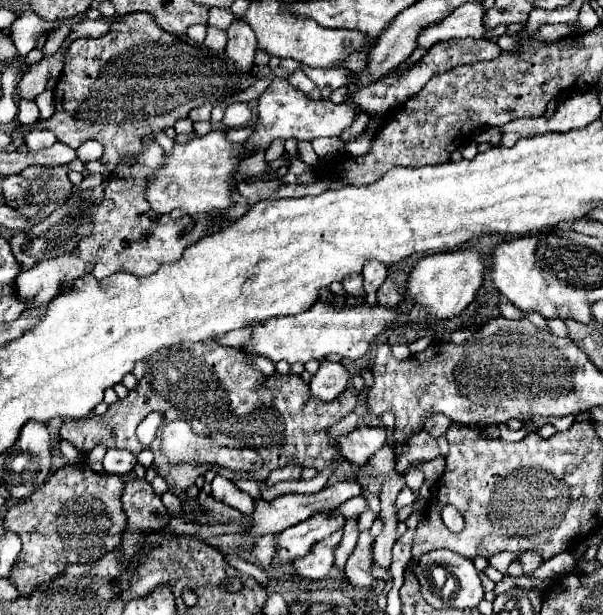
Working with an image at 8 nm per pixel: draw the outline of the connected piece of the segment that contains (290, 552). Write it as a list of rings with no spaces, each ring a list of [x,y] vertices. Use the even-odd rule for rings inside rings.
[[[316,512],[308,520],[298,522],[296,526],[278,534],[278,558],[276,562],[286,562],[308,554],[314,542],[328,538],[332,532],[344,528],[344,516],[334,512],[330,516]]]

